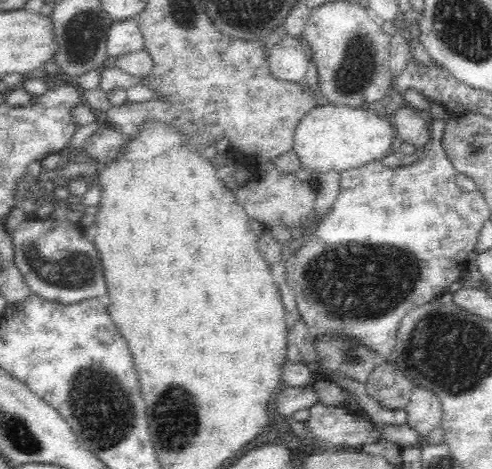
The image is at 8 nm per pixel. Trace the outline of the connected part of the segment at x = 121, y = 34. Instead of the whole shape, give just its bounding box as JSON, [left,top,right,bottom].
[107,18,144,57]

